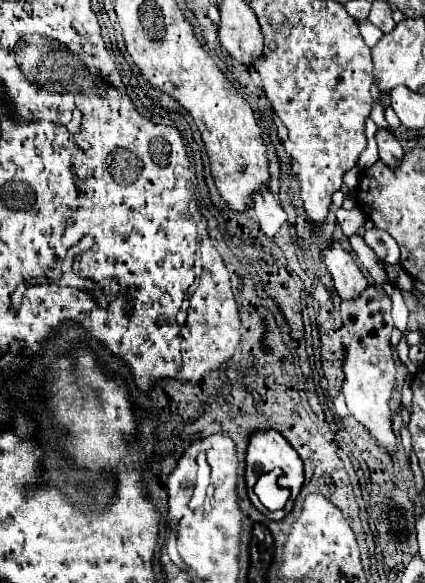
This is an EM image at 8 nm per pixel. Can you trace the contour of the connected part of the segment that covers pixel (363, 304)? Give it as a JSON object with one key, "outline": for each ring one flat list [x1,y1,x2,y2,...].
{"outline":[[369,286,359,298,351,302,341,302,341,318,345,330,351,336,351,344,347,348,343,362,345,372,343,394,347,408,353,414,353,418,371,432,371,436,385,452,395,454,397,438,391,428,391,408,389,408,389,398,395,388,395,374,397,374,389,342,393,330,391,298,381,288]]}

